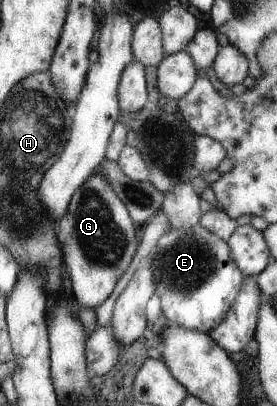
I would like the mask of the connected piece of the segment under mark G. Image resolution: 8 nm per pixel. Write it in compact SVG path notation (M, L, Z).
M99 168L73 193L56 235L72 282L73 297L80 306L96 309L113 292L139 245L136 228L126 206Z

